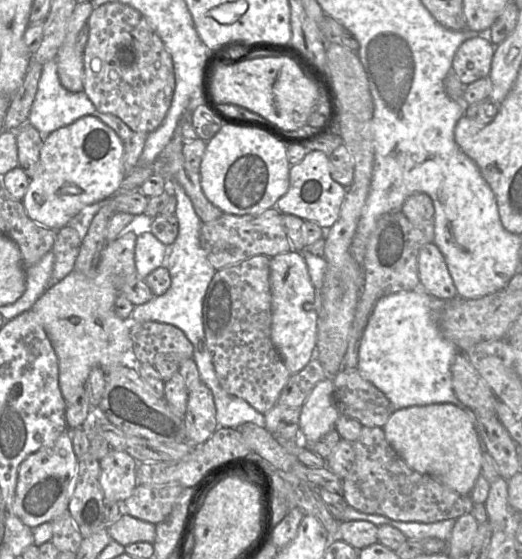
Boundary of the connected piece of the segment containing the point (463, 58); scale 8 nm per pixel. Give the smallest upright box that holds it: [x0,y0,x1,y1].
[451,38,495,86]

